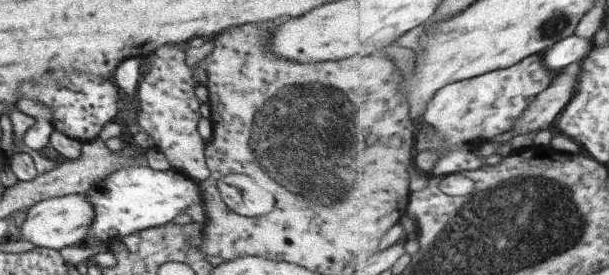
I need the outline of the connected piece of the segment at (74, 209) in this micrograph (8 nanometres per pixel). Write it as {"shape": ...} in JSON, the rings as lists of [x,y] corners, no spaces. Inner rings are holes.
{"shape":[[[86,193],[59,196],[41,200],[30,206],[24,225],[20,227],[23,240],[35,244],[36,248],[52,248],[60,251],[66,246],[82,245],[91,234],[95,219],[94,205],[87,199]]]}

